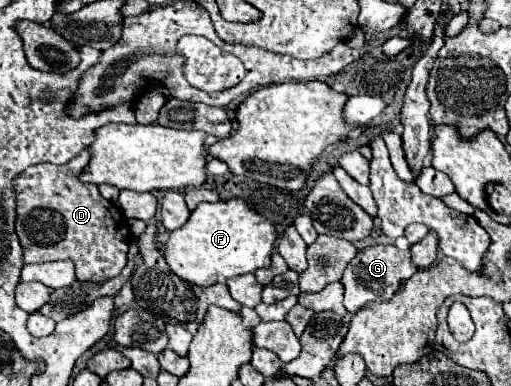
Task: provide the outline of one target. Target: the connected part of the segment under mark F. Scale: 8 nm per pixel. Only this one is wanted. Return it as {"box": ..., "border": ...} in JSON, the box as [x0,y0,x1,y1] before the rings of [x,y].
{"box":[161,200,275,288],"border":[[[227,200],[215,204],[201,202],[191,212],[189,220],[169,234],[169,240],[163,244],[161,252],[175,276],[207,288],[215,282],[225,282],[227,278],[269,266],[275,240],[275,226],[251,210],[243,200]]]}

